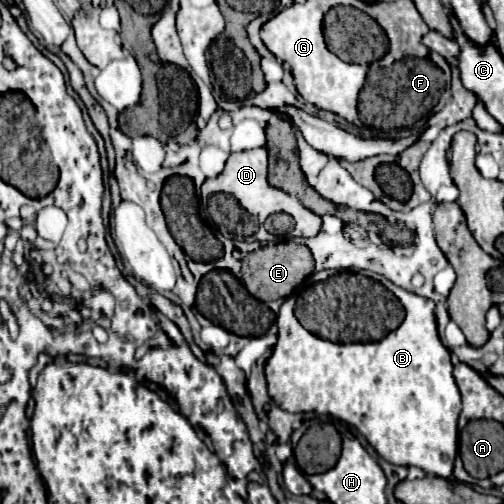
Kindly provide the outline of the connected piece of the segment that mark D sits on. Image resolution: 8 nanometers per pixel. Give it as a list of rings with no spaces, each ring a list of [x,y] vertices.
[[[256,148],[256,150],[246,150],[246,152],[234,152],[234,154],[230,154],[224,172],[218,174],[216,178],[206,180],[202,184],[202,198],[208,198],[214,192],[226,192],[226,194],[236,196],[238,202],[240,202],[240,206],[248,214],[256,216],[260,220],[260,224],[270,214],[274,214],[274,212],[286,212],[286,214],[294,216],[294,220],[296,220],[296,232],[292,232],[294,238],[300,238],[300,236],[316,236],[320,232],[322,218],[318,214],[314,214],[308,208],[304,208],[300,204],[300,200],[294,200],[294,196],[286,194],[280,188],[272,188],[268,184],[268,152],[266,152],[266,148]]]

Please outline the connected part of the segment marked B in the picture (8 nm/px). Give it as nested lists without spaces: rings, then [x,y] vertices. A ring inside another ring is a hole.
[[[374,274],[372,278],[386,288],[392,288],[393,294],[404,300],[406,316],[400,328],[392,330],[388,336],[384,336],[384,340],[376,344],[334,344],[330,340],[314,336],[296,320],[296,297],[291,295],[280,306],[276,318],[278,342],[274,344],[274,350],[264,366],[268,394],[286,412],[328,415],[356,428],[370,442],[370,446],[392,464],[418,466],[428,474],[448,478],[453,473],[454,458],[458,450],[460,392],[452,376],[450,352],[438,336],[434,302],[392,284],[380,274]]]

